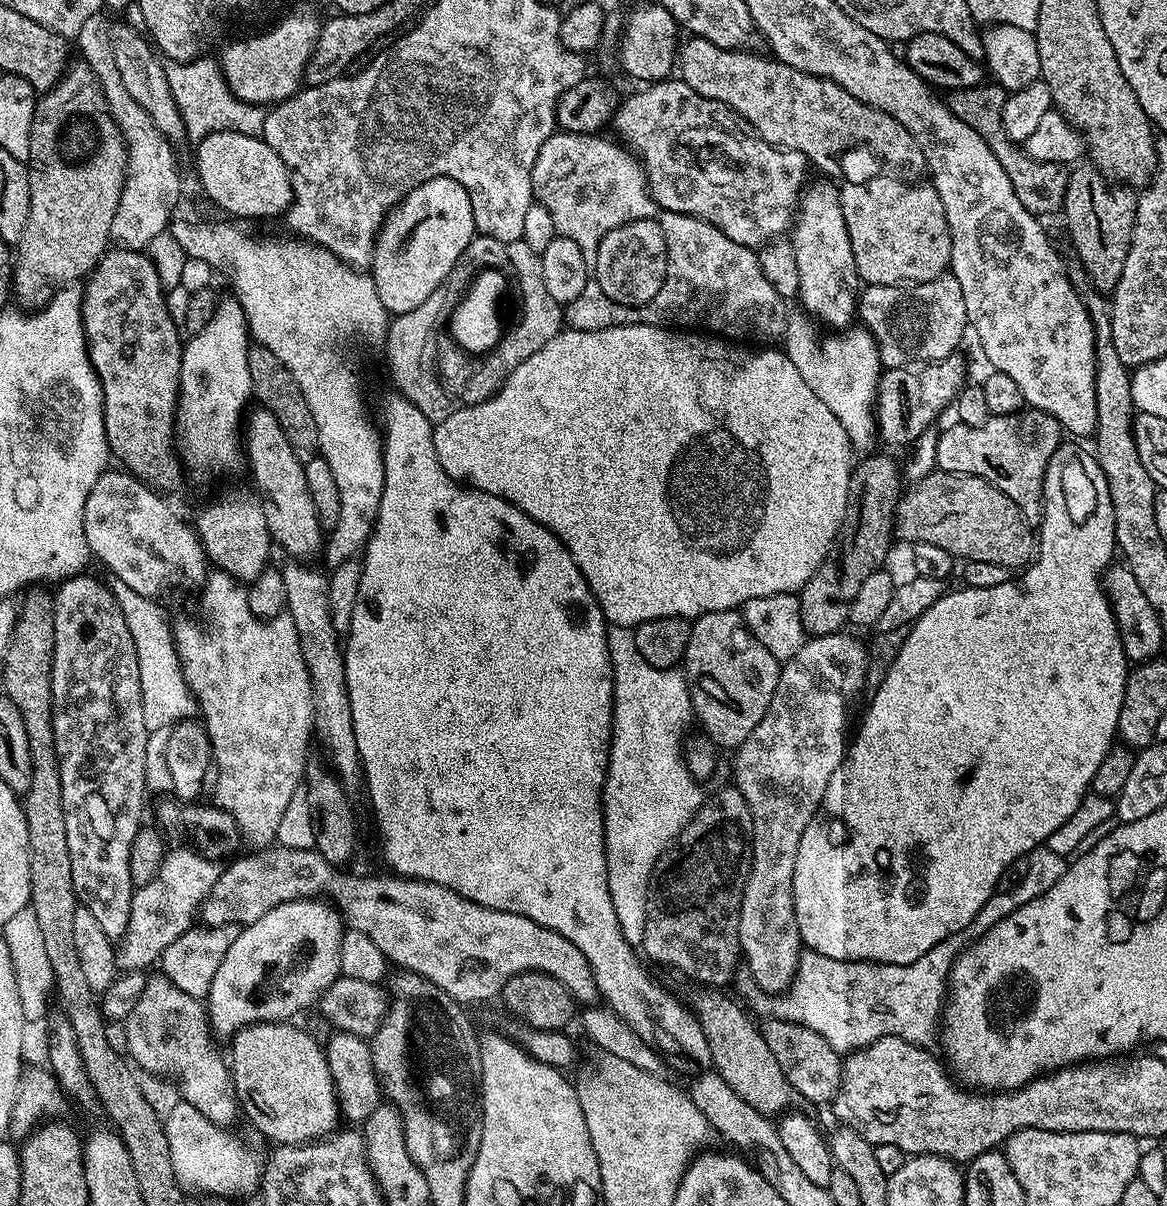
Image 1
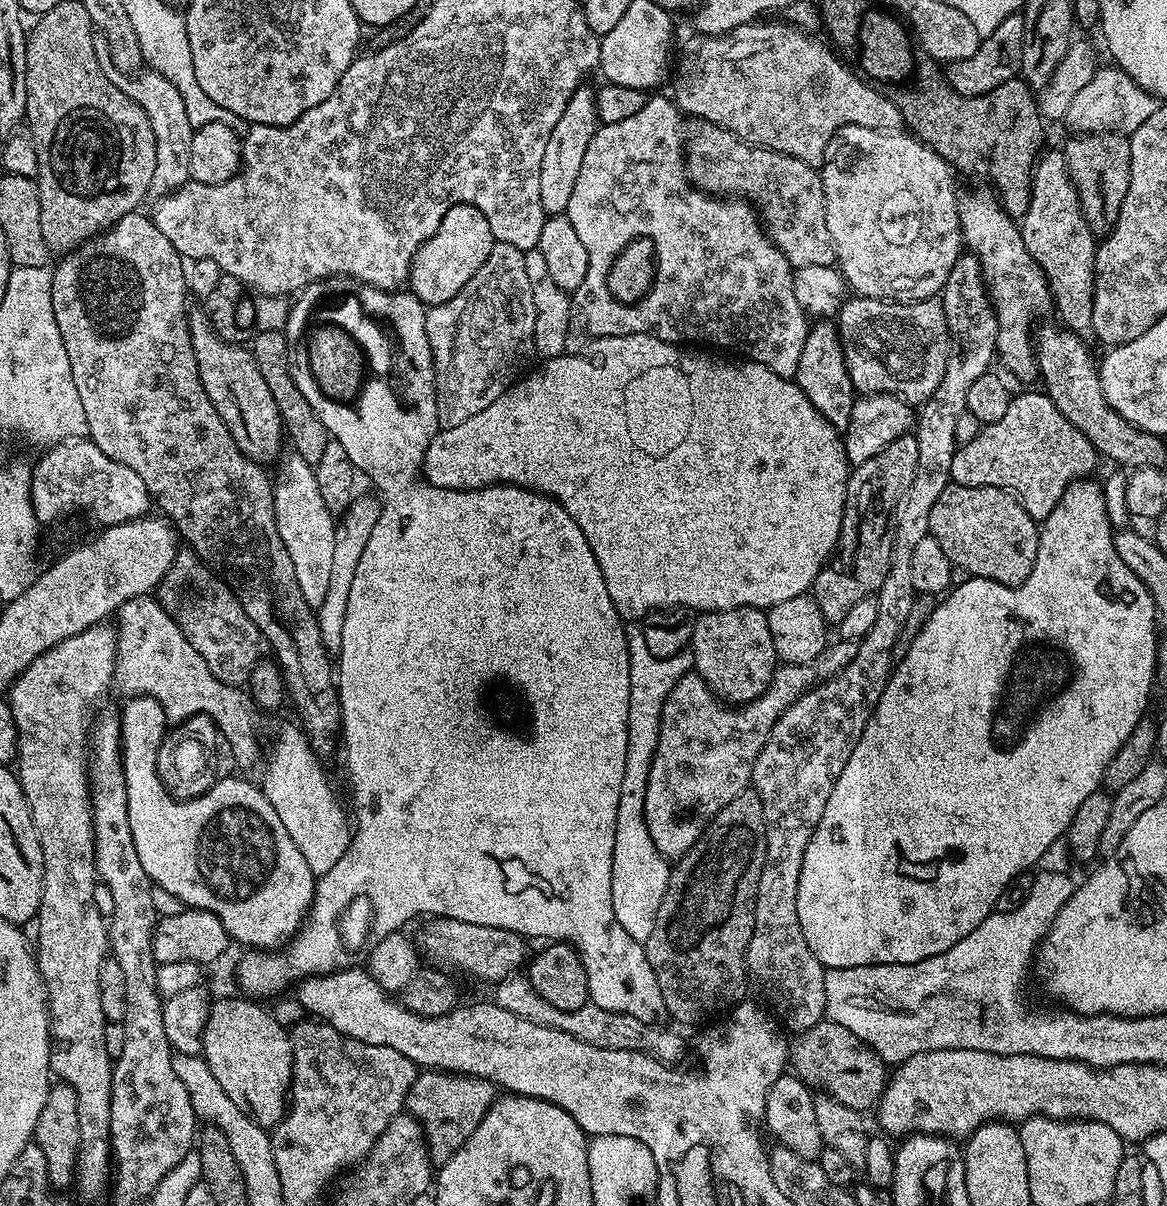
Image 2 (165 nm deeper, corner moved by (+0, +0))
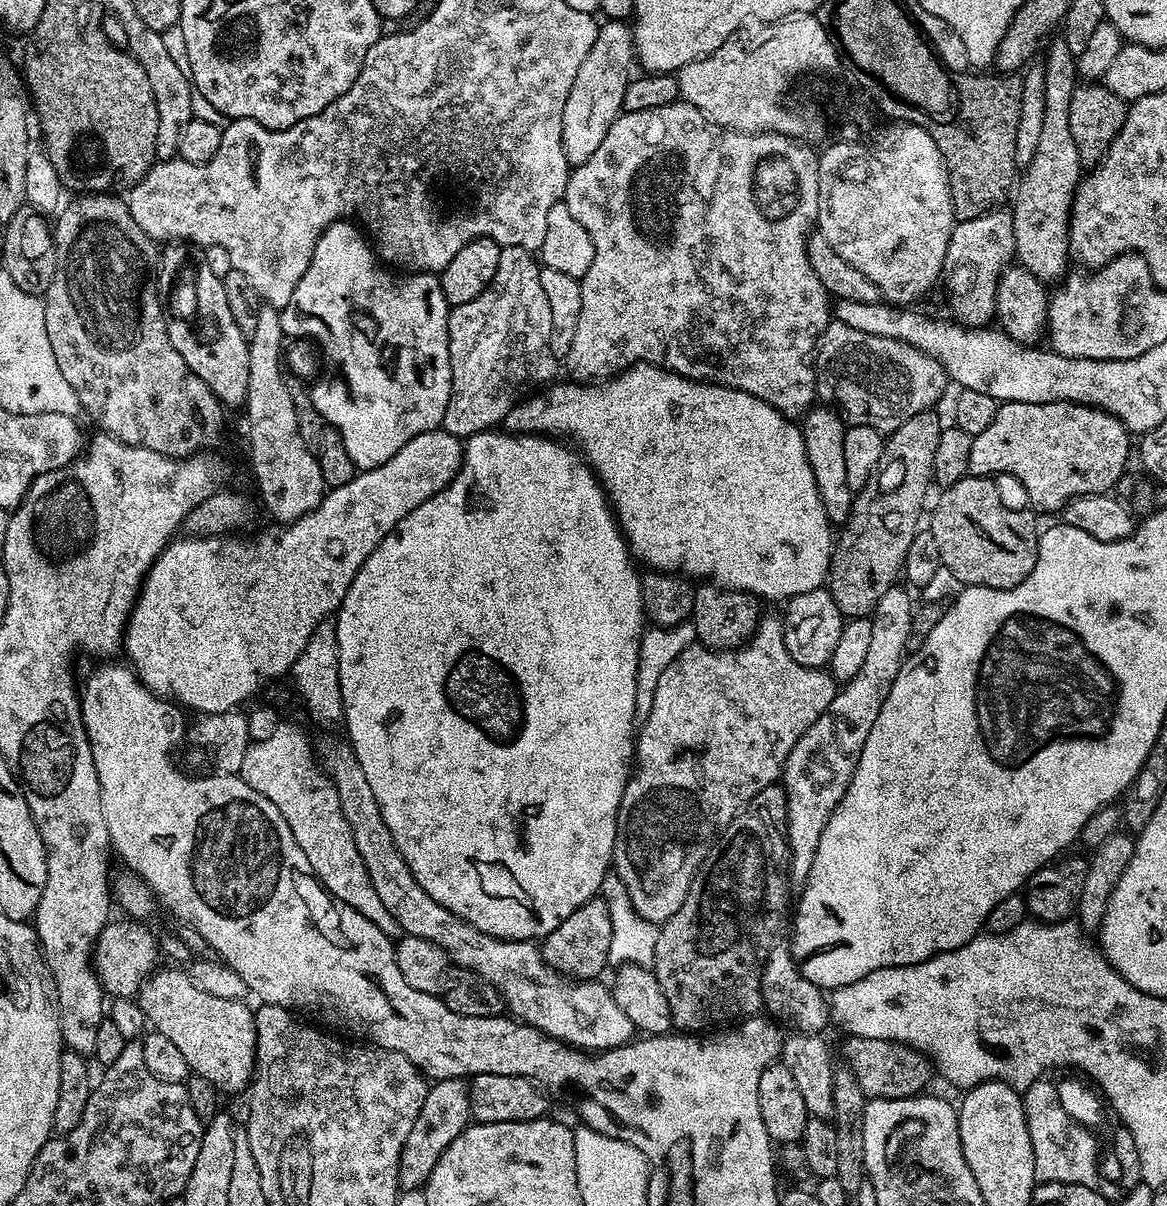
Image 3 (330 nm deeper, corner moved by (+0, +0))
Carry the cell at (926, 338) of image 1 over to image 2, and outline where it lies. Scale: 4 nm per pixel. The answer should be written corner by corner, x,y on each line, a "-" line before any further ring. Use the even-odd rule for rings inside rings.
856,296
845,299
838,313
840,345
846,358
846,370
850,374
853,389
860,394
889,392
906,403
919,406
938,390
942,374
946,374
946,358
952,337
948,334
946,314
939,299
910,300
875,300
869,296

